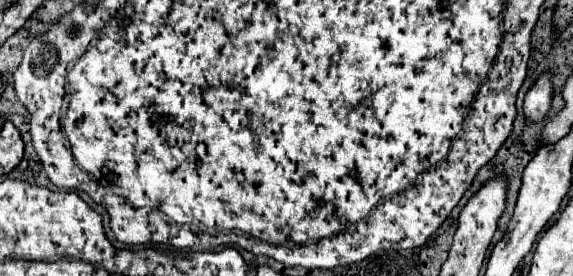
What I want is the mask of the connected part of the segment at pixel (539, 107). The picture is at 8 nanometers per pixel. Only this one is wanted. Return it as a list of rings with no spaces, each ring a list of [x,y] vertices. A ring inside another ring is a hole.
[[[541,76],[525,96],[525,116],[527,116],[529,122],[541,120],[549,112],[551,94],[553,94],[551,78],[549,76]]]

